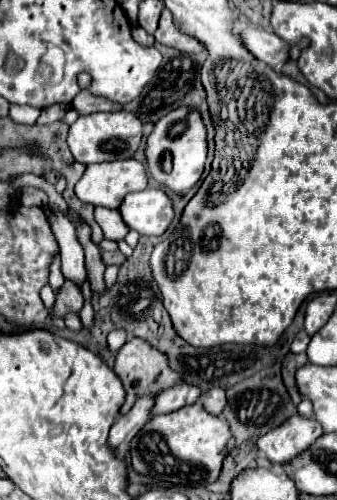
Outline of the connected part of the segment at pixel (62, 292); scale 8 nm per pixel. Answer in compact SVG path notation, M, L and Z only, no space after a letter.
M65 280L65 284L59 288L57 292L57 302L55 302L55 314L59 316L65 316L65 312L69 310L75 310L79 312L83 308L83 294L81 294L81 288L71 282L71 280Z

